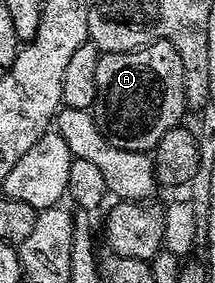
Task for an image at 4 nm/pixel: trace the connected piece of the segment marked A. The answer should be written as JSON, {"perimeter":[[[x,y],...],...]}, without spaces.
{"perimeter":[[[167,41],[100,56],[93,116],[113,147],[138,153],[154,150],[161,135],[180,124],[186,103],[181,55]]]}

